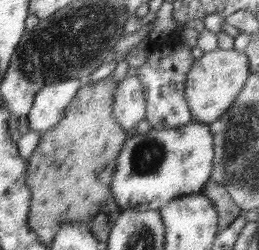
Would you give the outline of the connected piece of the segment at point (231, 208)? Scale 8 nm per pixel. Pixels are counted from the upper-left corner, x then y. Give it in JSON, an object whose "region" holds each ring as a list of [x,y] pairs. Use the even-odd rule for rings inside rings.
{"region":[[[211,179],[208,180],[201,194],[212,203],[219,216],[217,224],[219,233],[226,230],[234,222],[234,219],[242,214],[228,191],[222,185],[212,182]]]}

